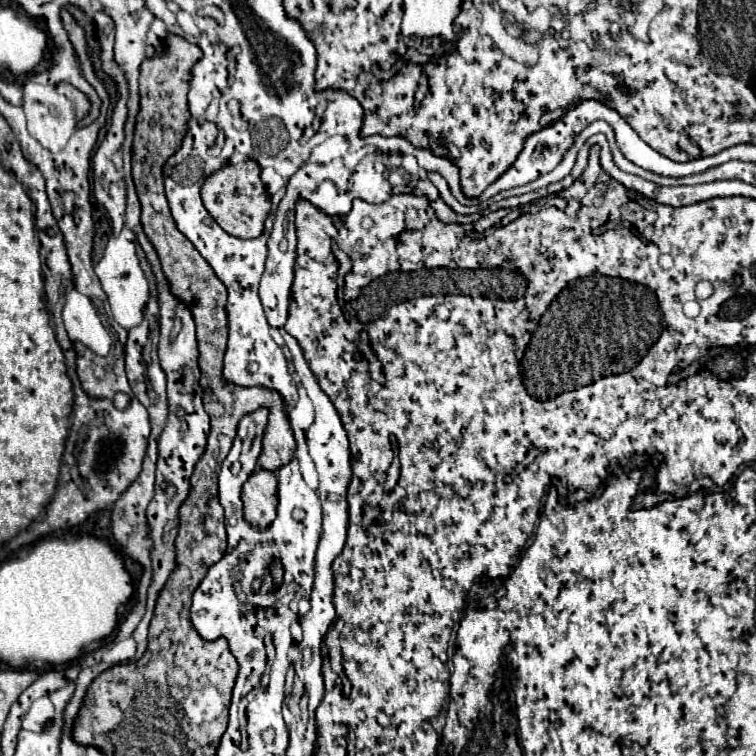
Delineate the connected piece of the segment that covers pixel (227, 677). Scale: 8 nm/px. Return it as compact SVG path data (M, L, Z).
M189 627L189 683L235 683L237 671L227 639L205 641Z

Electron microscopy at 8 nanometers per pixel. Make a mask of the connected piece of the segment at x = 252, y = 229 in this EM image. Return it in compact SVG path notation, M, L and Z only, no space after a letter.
M243 161L237 165L225 165L211 177L207 177L201 193L203 193L203 205L207 211L211 211L213 219L235 237L253 239L263 233L263 223L269 213L269 199L267 191L261 185L261 169L255 161Z

